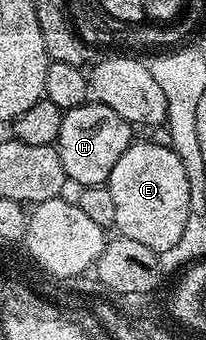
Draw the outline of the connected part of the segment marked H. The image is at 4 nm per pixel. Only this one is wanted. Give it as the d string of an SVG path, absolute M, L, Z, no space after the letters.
M88 102L66 109L57 147L68 181L84 188L106 185L109 174L113 174L113 166L117 166L117 158L121 158L121 154L125 154L125 150L133 142L131 132L133 125L121 118L117 110L109 110L109 106L104 104Z

